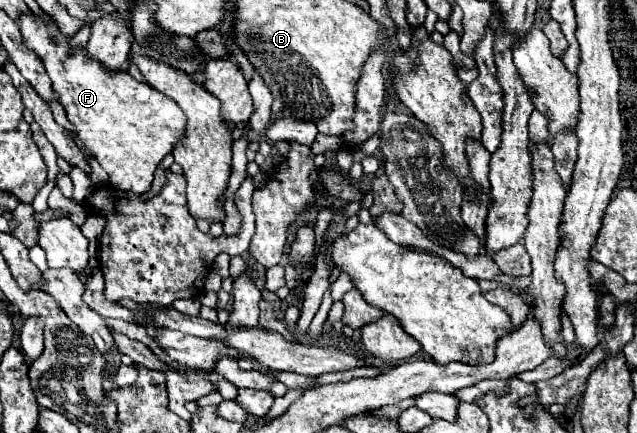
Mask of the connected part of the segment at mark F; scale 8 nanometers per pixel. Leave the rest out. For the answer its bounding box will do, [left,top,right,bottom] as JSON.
[19,16,187,192]

